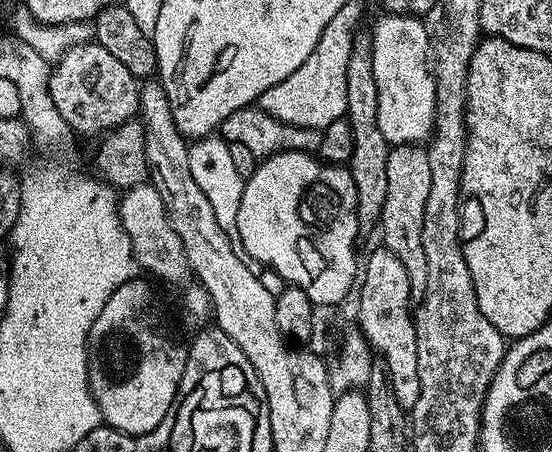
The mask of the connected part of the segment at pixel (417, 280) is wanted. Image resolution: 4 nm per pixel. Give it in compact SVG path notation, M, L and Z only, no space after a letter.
M422 145L391 146L389 152L389 189L385 196L385 208L379 217L378 229L383 230L382 245L401 260L411 285L412 299L422 299L425 292L425 252L421 244L421 228L425 220L425 204L429 201L429 156Z

